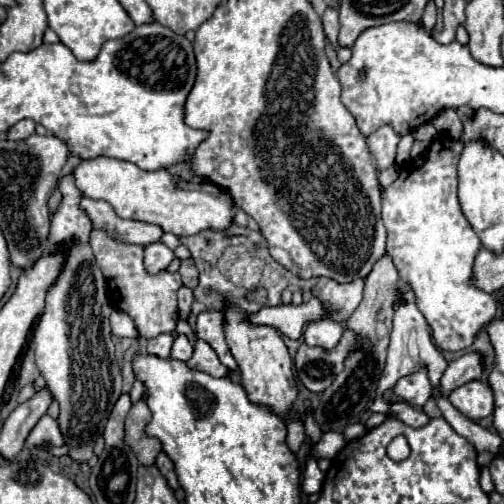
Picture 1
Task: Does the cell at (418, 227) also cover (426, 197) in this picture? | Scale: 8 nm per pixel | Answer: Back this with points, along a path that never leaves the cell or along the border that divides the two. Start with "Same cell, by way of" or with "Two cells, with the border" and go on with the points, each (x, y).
Same cell, by way of (418, 210)

